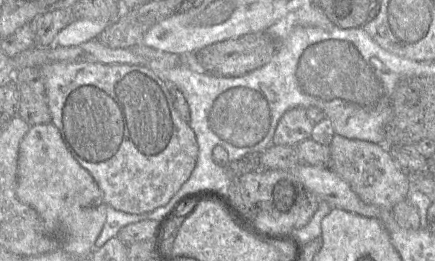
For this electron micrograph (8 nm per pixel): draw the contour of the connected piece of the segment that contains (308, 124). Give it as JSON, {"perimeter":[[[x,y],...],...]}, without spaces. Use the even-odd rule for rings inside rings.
{"perimeter":[[[296,107],[282,115],[272,138],[273,145],[296,146],[310,138],[314,123],[307,117],[306,109]]]}

